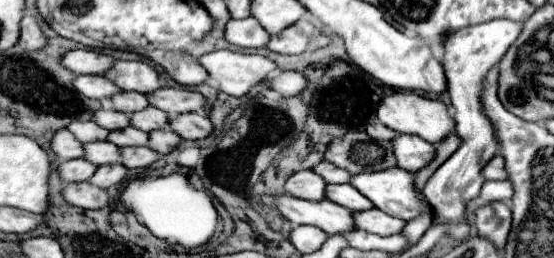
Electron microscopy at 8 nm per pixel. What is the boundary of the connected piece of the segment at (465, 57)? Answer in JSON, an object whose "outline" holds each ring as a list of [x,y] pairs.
{"outline":[[[495,19],[489,23],[481,23],[475,27],[465,27],[459,31],[453,31],[451,35],[445,35],[443,39],[443,67],[447,71],[449,81],[449,97],[451,105],[455,109],[453,119],[457,123],[455,133],[461,139],[459,149],[427,179],[423,187],[423,195],[433,207],[433,223],[449,223],[449,237],[455,241],[465,241],[471,231],[471,223],[463,219],[465,207],[471,199],[475,199],[483,185],[481,169],[487,165],[487,161],[497,151],[497,139],[493,133],[493,125],[483,113],[483,81],[487,71],[499,63],[499,59],[507,53],[509,45],[519,37],[523,23],[511,21],[511,19]]]}

